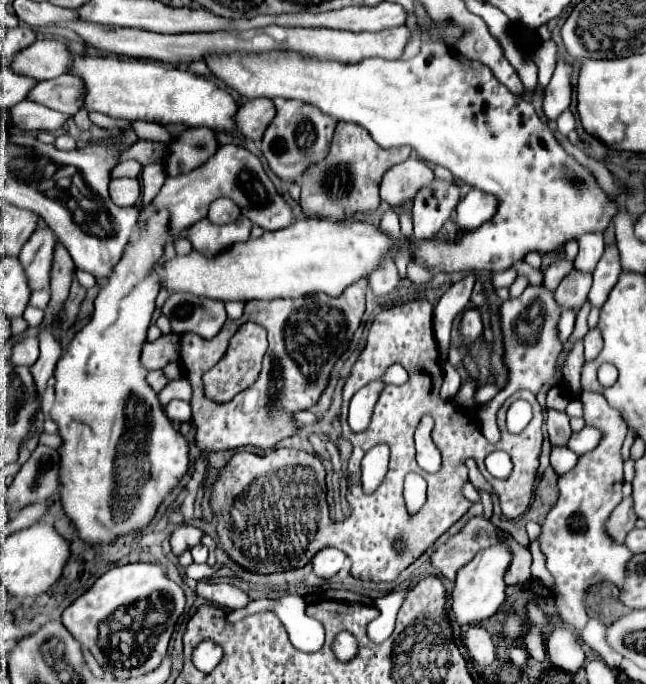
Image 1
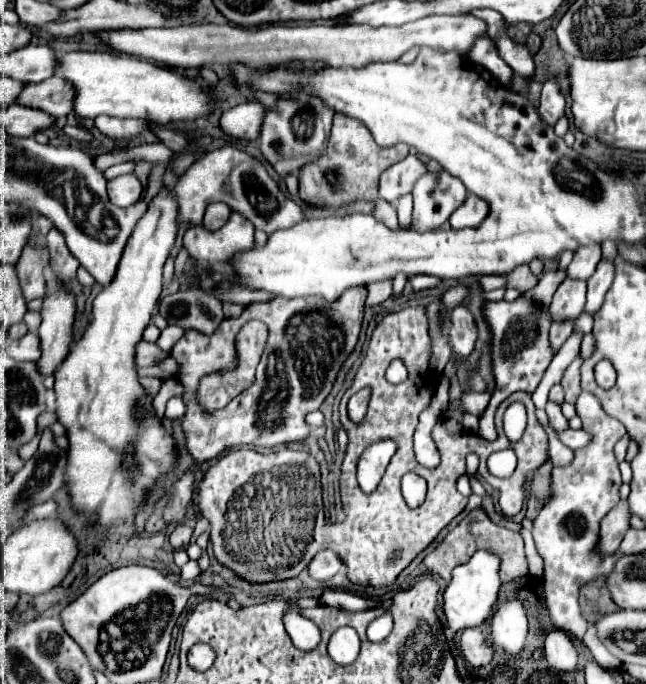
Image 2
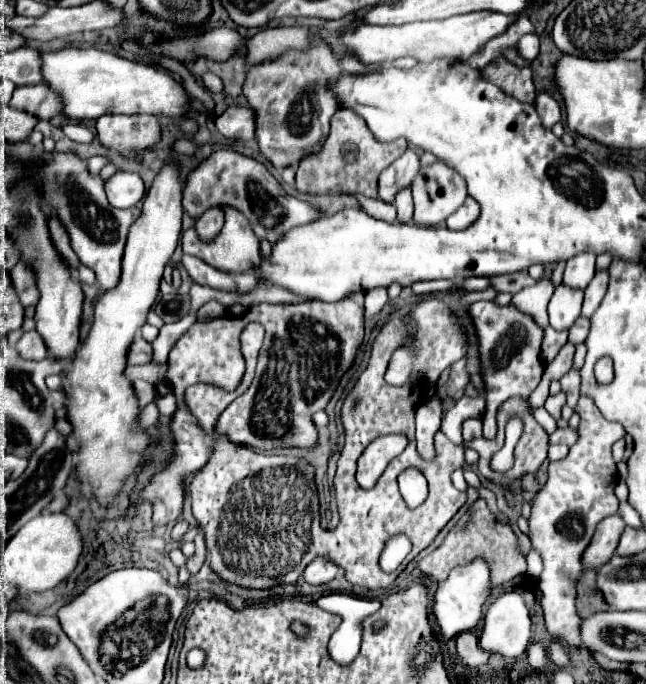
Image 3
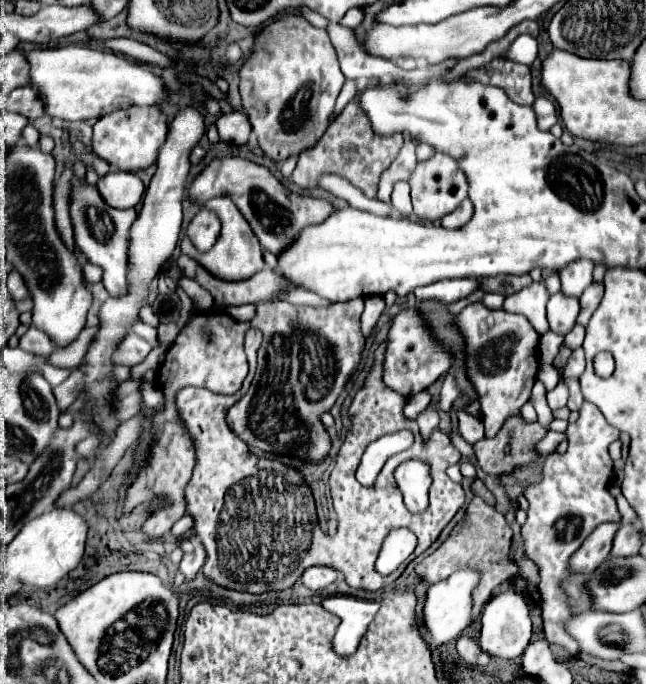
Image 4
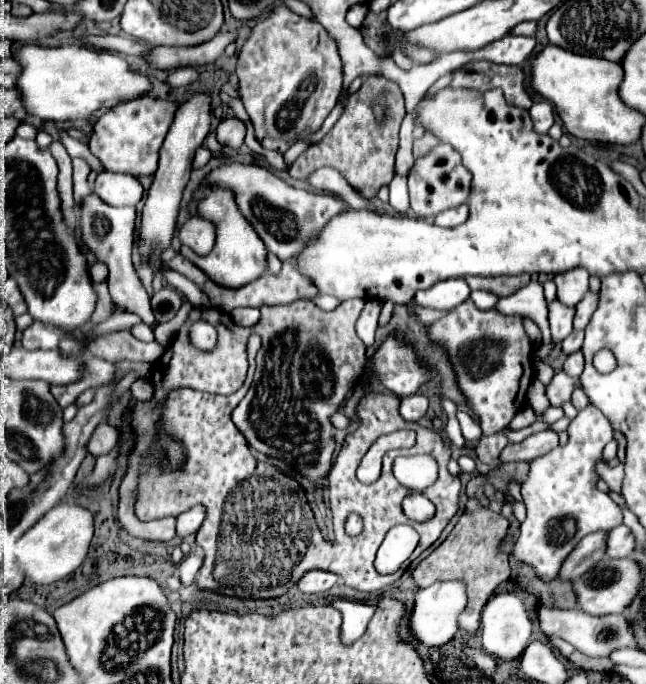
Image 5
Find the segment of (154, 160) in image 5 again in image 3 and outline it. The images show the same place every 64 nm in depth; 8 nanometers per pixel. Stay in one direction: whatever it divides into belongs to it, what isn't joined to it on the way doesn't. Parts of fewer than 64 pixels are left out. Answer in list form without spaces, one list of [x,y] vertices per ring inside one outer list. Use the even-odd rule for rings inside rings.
[[[104,116],[96,120],[98,138],[104,146],[124,154],[134,156],[140,148],[152,148],[160,140],[160,124],[156,116]]]

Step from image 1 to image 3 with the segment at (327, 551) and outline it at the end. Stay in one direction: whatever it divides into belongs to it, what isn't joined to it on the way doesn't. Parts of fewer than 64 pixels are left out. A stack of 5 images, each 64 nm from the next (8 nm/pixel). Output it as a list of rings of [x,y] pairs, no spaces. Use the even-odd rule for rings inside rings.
[[[318,556],[314,558],[306,570],[304,570],[304,578],[308,584],[314,584],[314,586],[320,586],[320,584],[326,584],[330,580],[336,578],[338,574],[338,566],[330,560],[330,558],[324,558],[324,556]]]

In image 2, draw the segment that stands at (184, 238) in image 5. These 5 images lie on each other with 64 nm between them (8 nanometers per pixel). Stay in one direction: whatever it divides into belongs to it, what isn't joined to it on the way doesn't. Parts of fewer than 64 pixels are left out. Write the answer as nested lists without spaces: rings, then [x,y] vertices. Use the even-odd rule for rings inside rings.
[[[214,202],[212,206],[208,206],[202,224],[204,224],[204,228],[208,228],[208,230],[214,230],[214,228],[218,230],[218,228],[222,228],[222,226],[228,222],[230,214],[232,214],[232,208],[230,208],[228,204],[224,204],[224,202]]]

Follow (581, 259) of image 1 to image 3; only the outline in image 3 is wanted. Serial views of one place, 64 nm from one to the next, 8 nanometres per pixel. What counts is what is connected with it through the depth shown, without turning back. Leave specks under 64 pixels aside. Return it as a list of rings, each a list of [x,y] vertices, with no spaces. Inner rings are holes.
[[[584,252],[576,258],[570,258],[564,270],[564,284],[586,288],[596,272],[596,254]]]

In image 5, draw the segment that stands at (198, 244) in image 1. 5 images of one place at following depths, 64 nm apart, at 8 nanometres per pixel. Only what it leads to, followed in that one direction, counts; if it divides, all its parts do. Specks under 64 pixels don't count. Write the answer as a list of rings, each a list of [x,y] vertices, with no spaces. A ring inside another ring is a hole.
[[[215,188],[206,194],[198,206],[198,214],[206,216],[216,224],[216,244],[210,254],[198,256],[188,246],[182,246],[180,254],[192,260],[202,272],[206,272],[216,284],[226,288],[242,288],[248,282],[254,282],[266,270],[266,250],[260,236],[248,226],[248,220],[240,214],[234,194],[223,188]]]

